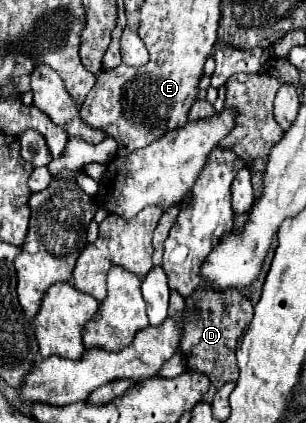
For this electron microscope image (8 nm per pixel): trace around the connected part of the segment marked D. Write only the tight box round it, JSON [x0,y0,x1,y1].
[181,288,253,388]

